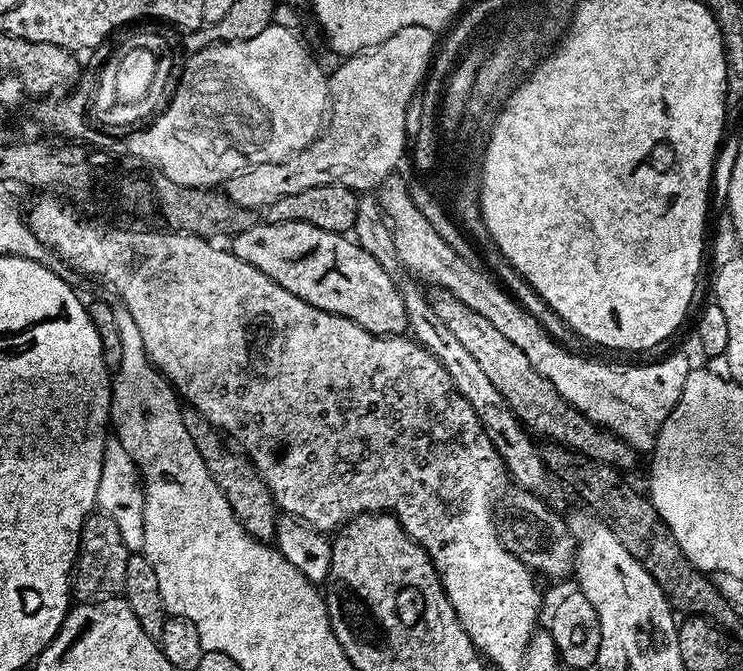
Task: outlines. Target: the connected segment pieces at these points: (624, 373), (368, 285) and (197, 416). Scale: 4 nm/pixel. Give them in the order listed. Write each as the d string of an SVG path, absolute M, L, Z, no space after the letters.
M393 174L380 183L378 189L378 201L385 217L390 221L394 246L397 247L398 258L409 272L422 282L429 280L429 285L437 288L450 290L454 298L460 302L466 302L470 310L483 314L503 336L510 338L526 358L530 358L530 366L570 402L570 406L578 409L583 416L590 418L590 422L599 424L600 427L608 429L618 438L625 440L638 454L651 453L656 446L656 439L666 422L668 415L674 410L676 403L682 398L682 386L686 386L686 378L690 371L690 363L682 353L676 352L657 364L603 364L600 360L587 360L587 355L579 352L571 352L570 349L561 346L558 341L538 322L538 318L526 311L517 300L513 300L510 293L504 291L503 287L487 271L479 272L473 261L463 260L453 248L438 235L438 230L430 226L430 221L422 215L422 210L414 206L412 189L409 181L404 181L400 174Z
M259 222L232 236L230 250L238 258L242 258L242 262L250 262L250 266L262 270L262 274L274 278L274 282L290 290L290 294L302 298L302 302L318 306L318 310L350 318L350 322L358 322L358 326L379 336L399 336L409 331L406 306L403 305L402 296L392 279L382 270L381 263L373 255L368 254L355 239L347 235L322 230L306 222Z
M185 407L183 413L186 432L190 434L192 447L198 450L200 463L206 466L208 476L214 478L214 482L222 490L226 502L230 502L230 508L234 510L238 522L254 539L265 542L275 541L278 509L270 486L266 486L262 474L252 465L252 461L243 452L229 443L219 428L213 426L195 408Z

